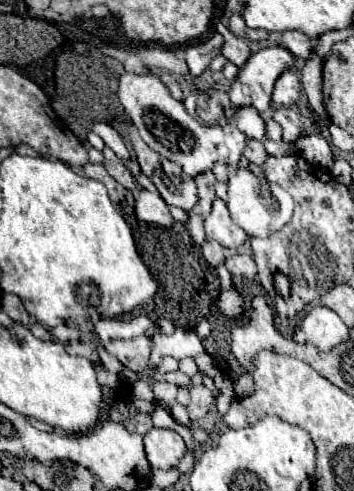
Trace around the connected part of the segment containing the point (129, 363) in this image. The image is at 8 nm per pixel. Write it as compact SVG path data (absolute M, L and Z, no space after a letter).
M134 337L134 339L118 339L106 347L110 355L114 355L122 365L134 371L142 371L148 363L150 355L150 337Z

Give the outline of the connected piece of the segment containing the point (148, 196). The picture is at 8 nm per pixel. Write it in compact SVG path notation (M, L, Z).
M140 189L138 197L136 197L136 217L140 221L156 223L162 227L172 227L172 223L174 223L164 199L160 199L160 195L154 195L146 189Z

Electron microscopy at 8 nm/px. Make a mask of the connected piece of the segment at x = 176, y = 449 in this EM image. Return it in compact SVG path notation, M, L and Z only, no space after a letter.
M150 429L144 435L144 447L152 469L172 469L186 453L182 437L170 429Z

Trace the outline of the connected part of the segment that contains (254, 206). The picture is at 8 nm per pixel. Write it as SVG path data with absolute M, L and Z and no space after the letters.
M238 169L232 173L228 181L228 211L236 225L240 225L248 237L270 237L280 231L290 219L294 211L292 197L276 183L268 183L264 177L252 175L248 169Z

